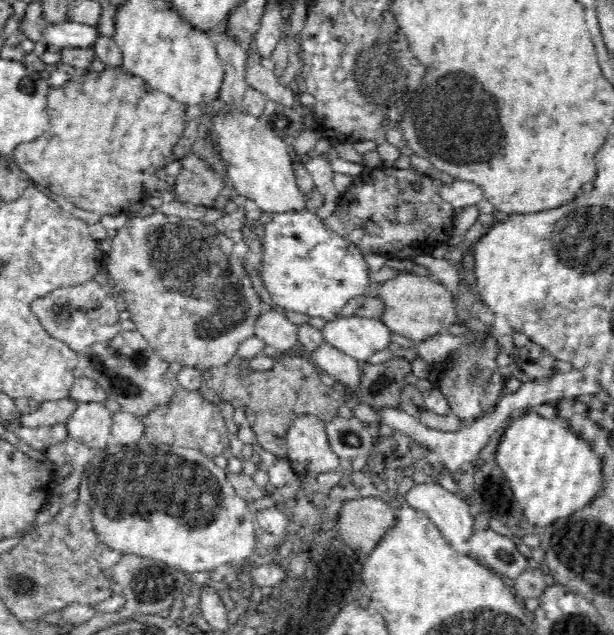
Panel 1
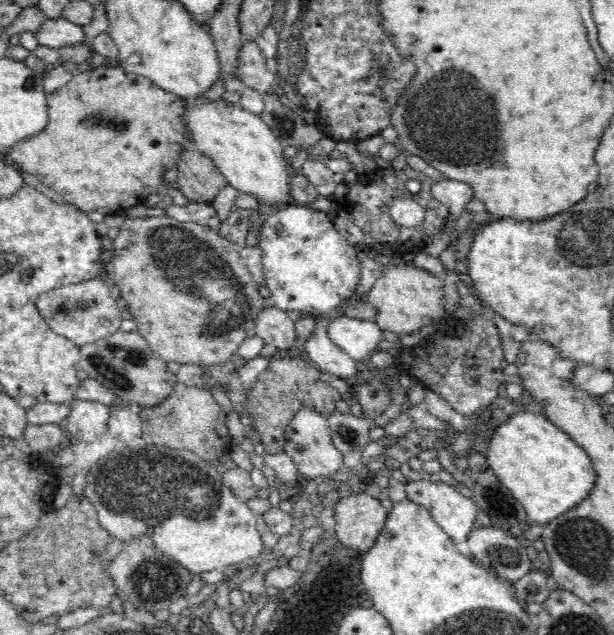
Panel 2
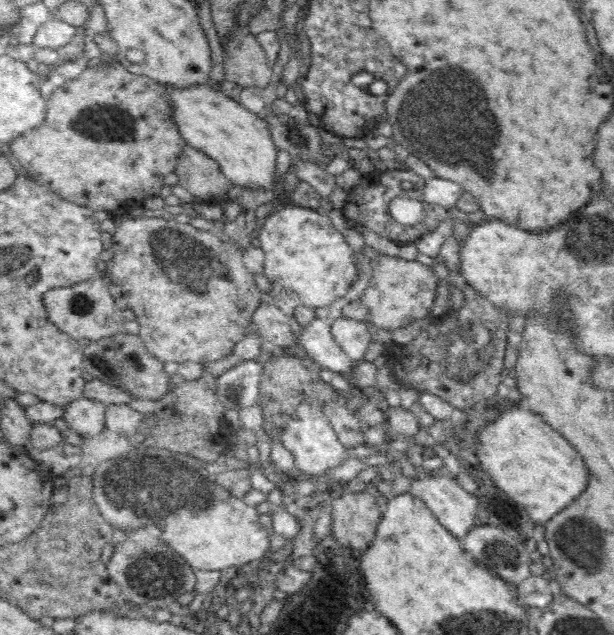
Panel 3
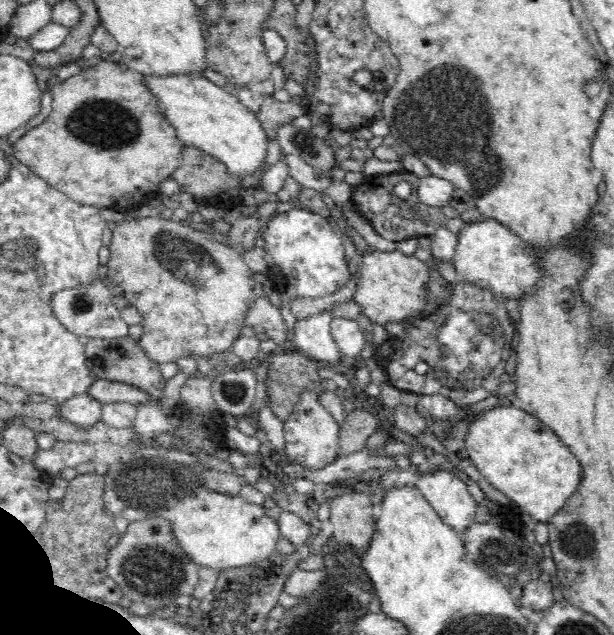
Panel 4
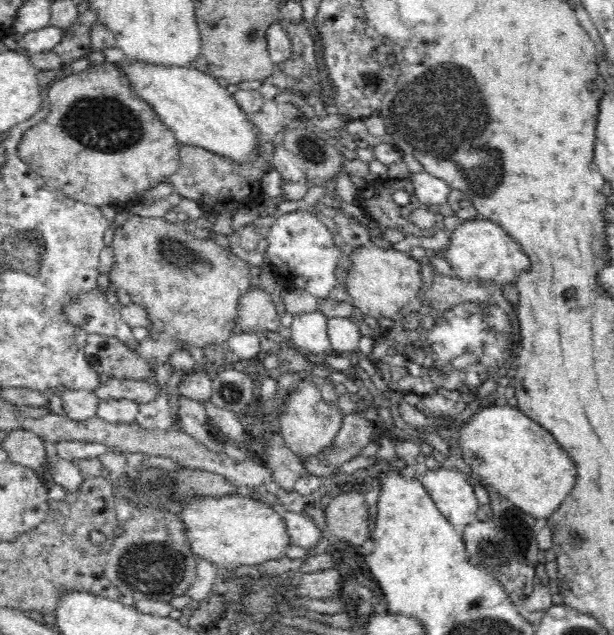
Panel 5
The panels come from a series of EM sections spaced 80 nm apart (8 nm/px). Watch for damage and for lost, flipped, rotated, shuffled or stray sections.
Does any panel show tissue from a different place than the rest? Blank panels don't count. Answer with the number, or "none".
none

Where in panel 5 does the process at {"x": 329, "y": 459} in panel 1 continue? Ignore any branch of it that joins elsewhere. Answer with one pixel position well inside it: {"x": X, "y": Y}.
{"x": 309, "y": 425}

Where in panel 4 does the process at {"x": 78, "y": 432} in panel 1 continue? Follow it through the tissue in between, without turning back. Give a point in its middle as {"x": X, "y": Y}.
{"x": 85, "y": 411}

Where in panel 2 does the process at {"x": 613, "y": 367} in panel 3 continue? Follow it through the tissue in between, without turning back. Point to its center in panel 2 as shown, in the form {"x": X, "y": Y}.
{"x": 596, "y": 381}

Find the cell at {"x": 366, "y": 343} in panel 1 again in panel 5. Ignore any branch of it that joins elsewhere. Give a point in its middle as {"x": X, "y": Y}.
{"x": 345, "y": 334}

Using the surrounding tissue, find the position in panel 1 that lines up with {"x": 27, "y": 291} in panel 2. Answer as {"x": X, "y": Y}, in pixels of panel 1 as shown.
{"x": 27, "y": 291}

